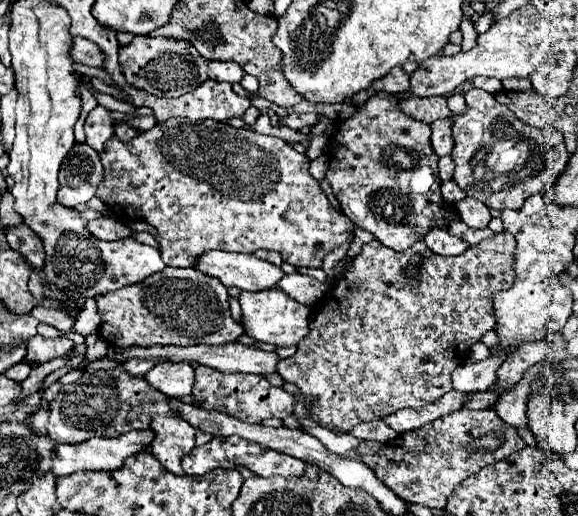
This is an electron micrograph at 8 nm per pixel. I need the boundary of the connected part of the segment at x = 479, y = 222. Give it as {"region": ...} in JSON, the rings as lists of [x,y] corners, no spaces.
{"region":[[[466,197],[462,199],[458,205],[456,205],[462,221],[468,225],[468,227],[474,227],[474,229],[480,229],[480,227],[486,227],[488,221],[492,219],[490,215],[490,209],[478,201],[478,199],[472,199],[472,197]]]}

